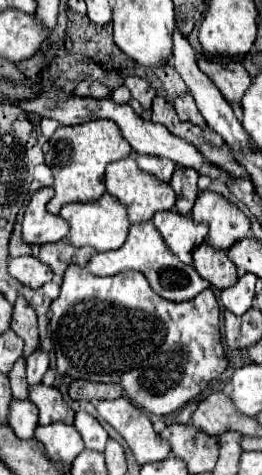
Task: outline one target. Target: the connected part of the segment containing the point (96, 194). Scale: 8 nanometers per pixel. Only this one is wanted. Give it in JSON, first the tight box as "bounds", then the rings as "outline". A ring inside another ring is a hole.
{"bounds":[45,119,131,215],"outline":[[[95,119],[73,127],[59,127],[49,139],[45,163],[53,171],[55,197],[49,201],[47,211],[59,215],[61,207],[73,201],[95,201],[105,193],[105,167],[131,153],[129,143],[123,139],[115,121]]]}

